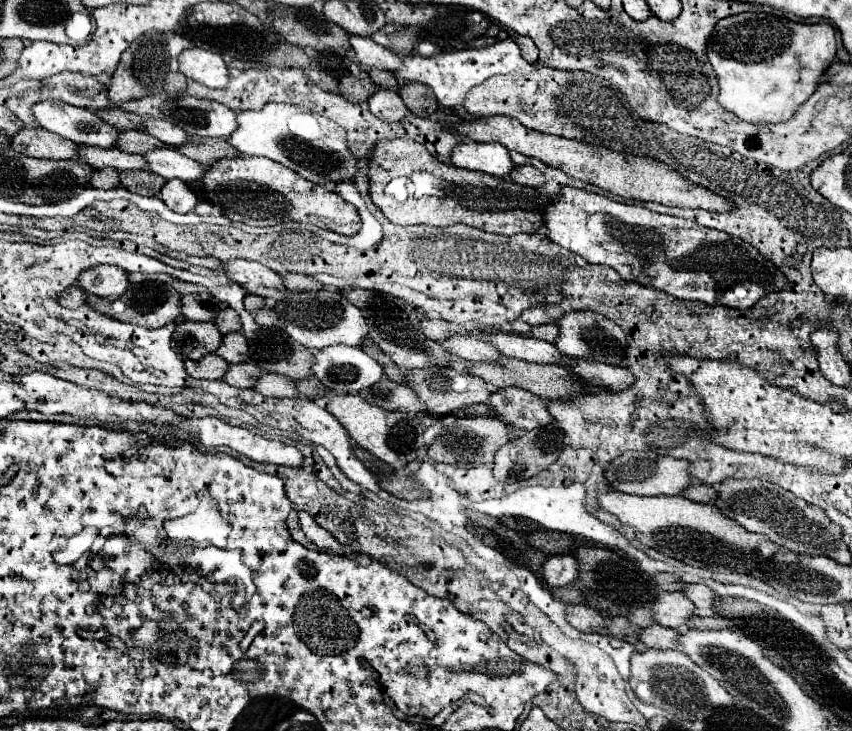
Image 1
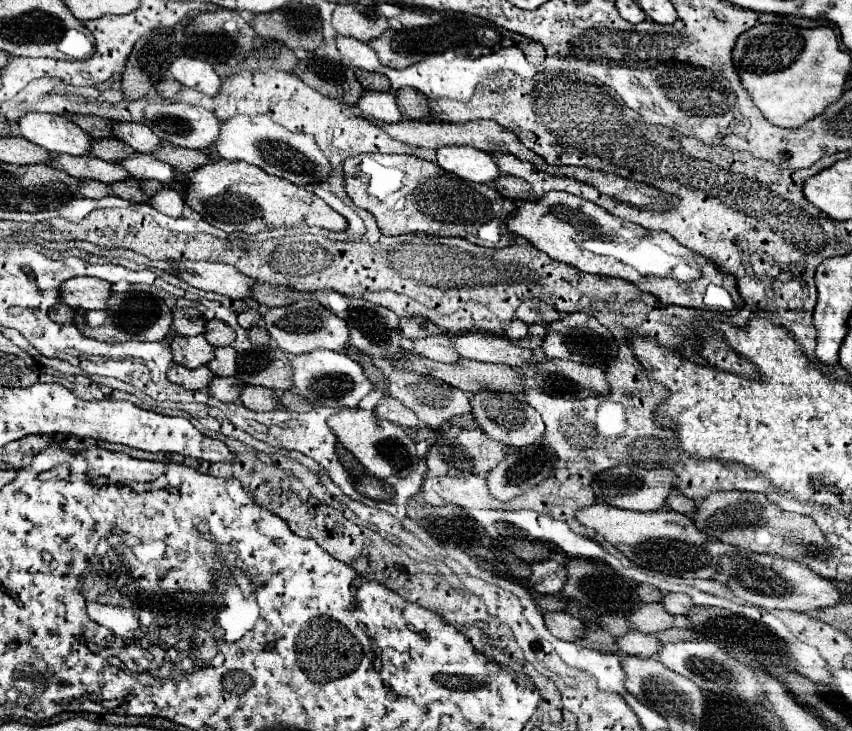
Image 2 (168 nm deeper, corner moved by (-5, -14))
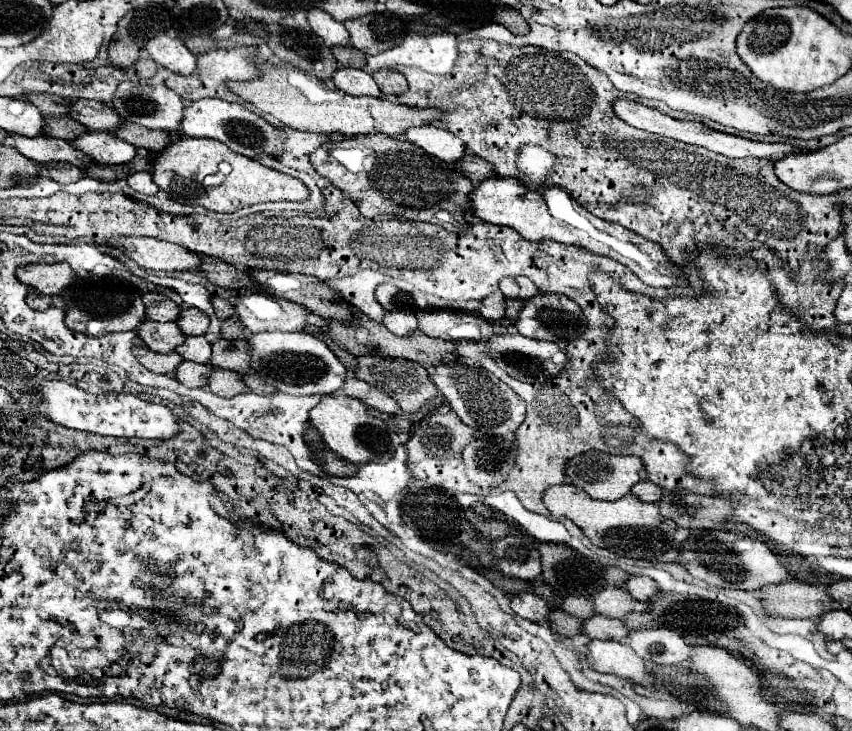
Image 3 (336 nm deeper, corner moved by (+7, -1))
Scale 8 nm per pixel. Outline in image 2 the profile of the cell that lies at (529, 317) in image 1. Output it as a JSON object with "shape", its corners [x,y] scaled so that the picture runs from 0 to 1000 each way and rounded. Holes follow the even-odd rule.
{"shape":[[[620,408],[608,419],[606,435],[610,435],[617,443],[629,443],[629,440],[631,443],[646,443],[646,440],[655,438],[657,430],[648,419],[643,419],[641,413],[629,410],[629,408]]]}

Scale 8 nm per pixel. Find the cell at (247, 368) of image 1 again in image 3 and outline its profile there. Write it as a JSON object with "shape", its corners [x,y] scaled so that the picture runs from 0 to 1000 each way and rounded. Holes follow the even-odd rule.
{"shape":[[[216,494],[207,505],[207,518],[211,524],[216,524],[218,529],[242,529],[246,513],[249,513],[246,499],[235,499],[235,497],[225,497],[225,494]]]}

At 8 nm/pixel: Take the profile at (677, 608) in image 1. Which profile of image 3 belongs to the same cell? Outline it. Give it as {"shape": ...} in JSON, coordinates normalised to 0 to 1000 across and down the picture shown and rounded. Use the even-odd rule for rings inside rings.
{"shape":[[[723,803],[707,806],[695,819],[697,819],[697,836],[702,841],[723,844],[723,847],[730,847],[732,841],[737,841],[751,830],[749,819],[744,819],[737,808],[723,806]]]}

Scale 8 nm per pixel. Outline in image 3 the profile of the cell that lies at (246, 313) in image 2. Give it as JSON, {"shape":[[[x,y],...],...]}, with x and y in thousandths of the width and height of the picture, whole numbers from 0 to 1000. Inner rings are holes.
{"shape":[[[251,406],[249,409],[249,417],[251,417],[251,423],[254,423],[254,431],[256,431],[256,436],[268,436],[268,434],[272,434],[275,428],[277,428],[277,423],[275,423],[275,417],[268,412],[268,409],[258,409],[258,406]]]}

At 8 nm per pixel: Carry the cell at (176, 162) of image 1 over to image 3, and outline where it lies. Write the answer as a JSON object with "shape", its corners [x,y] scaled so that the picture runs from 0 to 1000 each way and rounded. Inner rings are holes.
{"shape":[[[103,179],[103,182],[94,185],[92,190],[87,190],[85,198],[89,198],[89,204],[96,204],[113,223],[122,223],[122,226],[153,223],[162,212],[162,204],[157,198],[153,198],[129,182]]]}

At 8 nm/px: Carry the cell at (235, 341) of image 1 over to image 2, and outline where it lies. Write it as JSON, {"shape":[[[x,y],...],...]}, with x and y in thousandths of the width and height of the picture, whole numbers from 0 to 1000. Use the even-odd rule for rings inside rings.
{"shape":[[[272,473],[254,476],[251,490],[246,492],[244,503],[254,514],[275,514],[277,512],[277,479]]]}

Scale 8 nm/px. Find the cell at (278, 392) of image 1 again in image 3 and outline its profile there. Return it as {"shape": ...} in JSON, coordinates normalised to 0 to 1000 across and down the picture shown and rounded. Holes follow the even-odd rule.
{"shape":[[[254,505],[244,518],[244,529],[258,543],[277,543],[291,535],[291,527],[284,521],[284,513],[265,505]]]}

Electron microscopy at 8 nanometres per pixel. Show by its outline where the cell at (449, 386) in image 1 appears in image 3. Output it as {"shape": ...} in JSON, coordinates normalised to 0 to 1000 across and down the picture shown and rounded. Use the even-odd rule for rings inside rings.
{"shape":[[[425,486],[425,488],[420,488],[418,516],[430,524],[437,524],[439,529],[446,529],[451,538],[460,540],[467,549],[469,560],[477,565],[486,565],[486,562],[495,560],[500,554],[500,549],[514,543],[514,535],[512,535],[512,529],[507,529],[502,508],[495,499],[491,499],[486,494],[477,494],[477,491]]]}

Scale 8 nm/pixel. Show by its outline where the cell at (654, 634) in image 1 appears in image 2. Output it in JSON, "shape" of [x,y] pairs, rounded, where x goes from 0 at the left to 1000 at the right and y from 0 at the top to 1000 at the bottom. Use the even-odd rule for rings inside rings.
{"shape":[[[737,862],[732,870],[725,870],[723,881],[728,892],[749,900],[765,900],[775,889],[775,878],[768,867],[756,867],[746,862]]]}

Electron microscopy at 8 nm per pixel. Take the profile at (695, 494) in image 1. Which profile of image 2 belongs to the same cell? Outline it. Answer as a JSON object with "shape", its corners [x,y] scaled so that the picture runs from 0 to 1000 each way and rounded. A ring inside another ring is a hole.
{"shape":[[[786,673],[786,679],[782,681],[782,695],[791,698],[791,700],[798,700],[798,703],[805,703],[805,706],[812,706],[815,703],[815,684],[800,679],[800,676],[793,676],[793,673]]]}

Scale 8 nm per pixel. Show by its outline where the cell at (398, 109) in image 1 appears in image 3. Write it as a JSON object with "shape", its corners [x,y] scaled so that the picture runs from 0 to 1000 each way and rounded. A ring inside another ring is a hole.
{"shape":[[[399,92],[394,97],[394,103],[390,105],[390,114],[408,127],[408,130],[415,130],[415,133],[427,133],[427,130],[434,130],[434,133],[446,133],[446,122],[441,116],[441,111],[437,108],[434,100],[425,97],[425,94],[411,94],[411,92]]]}

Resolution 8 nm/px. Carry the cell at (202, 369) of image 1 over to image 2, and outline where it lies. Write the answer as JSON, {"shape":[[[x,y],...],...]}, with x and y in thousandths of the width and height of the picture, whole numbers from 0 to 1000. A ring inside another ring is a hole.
{"shape":[[[204,498],[197,506],[197,520],[202,520],[204,525],[211,525],[218,534],[239,534],[244,531],[244,523],[251,517],[251,512],[246,509],[244,501],[235,501],[235,503],[216,503]]]}

